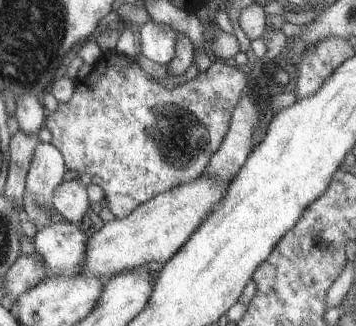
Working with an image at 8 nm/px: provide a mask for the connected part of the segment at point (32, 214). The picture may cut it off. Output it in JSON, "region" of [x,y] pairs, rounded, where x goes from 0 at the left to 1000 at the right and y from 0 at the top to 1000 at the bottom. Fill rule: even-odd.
{"region":[[[110,433],[73,543],[65,595],[70,672],[87,675],[107,709],[143,684],[149,589],[177,555],[177,537],[188,521],[166,457],[152,442]]]}

